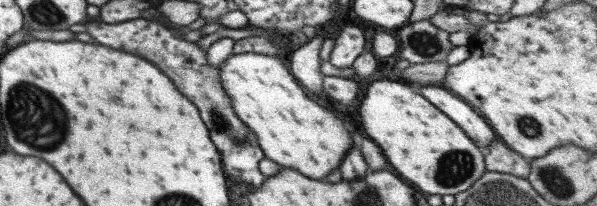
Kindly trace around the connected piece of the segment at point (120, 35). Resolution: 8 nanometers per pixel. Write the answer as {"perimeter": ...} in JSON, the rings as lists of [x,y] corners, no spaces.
{"perimeter":[[[142,18],[114,24],[88,19],[84,24],[84,39],[94,39],[100,45],[140,55],[154,63],[164,75],[168,75],[172,83],[176,83],[176,89],[196,105],[200,119],[208,127],[210,139],[222,157],[224,174],[238,177],[254,190],[260,187],[265,178],[258,172],[257,166],[258,161],[263,158],[262,150],[259,146],[253,147],[248,143],[246,135],[250,131],[232,111],[230,98],[220,84],[219,65],[210,67],[207,64],[206,52],[202,48],[198,48],[194,42],[182,40],[180,35],[172,34],[169,26],[158,25]]]}

